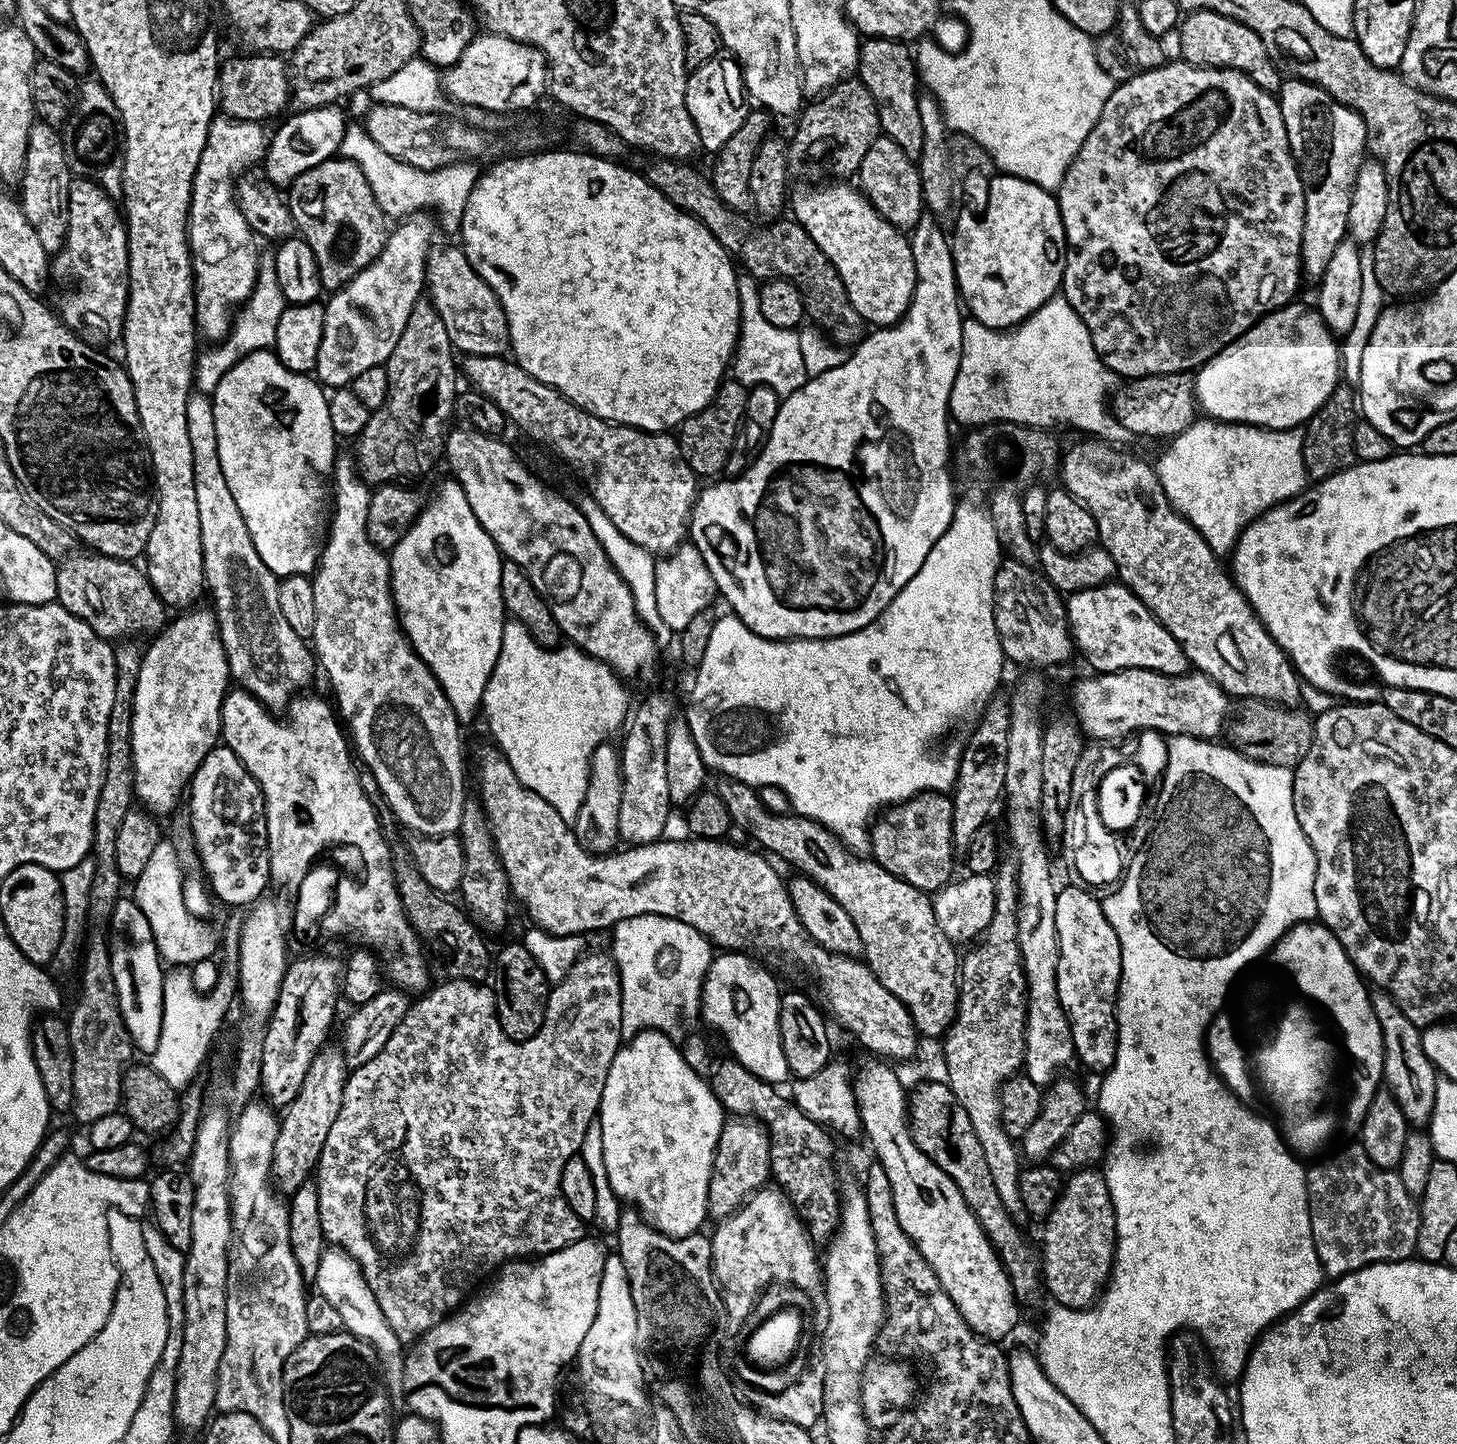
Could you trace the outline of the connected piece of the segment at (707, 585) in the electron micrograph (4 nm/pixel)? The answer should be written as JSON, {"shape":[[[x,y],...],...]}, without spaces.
{"shape":[[[685,542],[683,544],[679,544],[673,552],[669,552],[667,554],[661,555],[659,559],[655,561],[653,570],[652,570],[652,589],[650,591],[651,598],[653,597],[656,599],[656,616],[658,619],[661,620],[662,623],[665,624],[666,627],[669,628],[670,631],[672,631],[672,634],[679,634],[682,630],[686,630],[686,626],[690,622],[690,618],[694,618],[694,614],[698,614],[702,610],[706,610],[707,608],[712,608],[714,602],[712,602],[712,599],[717,599],[718,593],[716,591],[716,583],[714,582],[714,578],[710,574],[710,570],[708,567],[706,567],[706,561],[702,559],[702,554],[698,554],[698,550],[694,545],[692,545],[690,542]]]}

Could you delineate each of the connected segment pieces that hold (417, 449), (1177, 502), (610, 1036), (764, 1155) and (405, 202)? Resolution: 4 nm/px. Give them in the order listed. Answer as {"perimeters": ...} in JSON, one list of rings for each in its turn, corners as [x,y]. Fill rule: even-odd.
{"perimeters":[[[[421,298],[414,302],[414,310],[410,310],[410,319],[406,322],[406,330],[402,330],[402,338],[398,338],[398,346],[394,346],[386,367],[388,369],[388,393],[386,394],[386,402],[382,402],[382,406],[375,409],[369,415],[366,426],[360,431],[360,435],[355,441],[355,444],[357,444],[354,460],[358,465],[358,471],[364,477],[365,481],[372,486],[404,482],[407,481],[407,476],[414,475],[416,471],[428,472],[435,466],[436,459],[439,461],[444,455],[444,442],[446,439],[446,427],[444,428],[444,423],[448,419],[450,421],[453,419],[456,397],[458,395],[458,387],[456,388],[456,376],[458,380],[458,356],[450,342],[450,334],[446,334],[446,322],[442,322],[442,314],[438,314],[438,310],[431,299]]],[[[1196,418],[1188,429],[1182,430],[1181,433],[1171,438],[1169,448],[1160,456],[1160,464],[1155,465],[1156,476],[1160,479],[1162,490],[1173,508],[1196,527],[1198,534],[1202,534],[1202,538],[1206,538],[1210,550],[1214,550],[1217,556],[1224,558],[1236,547],[1236,539],[1243,534],[1245,526],[1251,524],[1253,520],[1260,517],[1266,510],[1270,510],[1275,504],[1286,502],[1309,487],[1310,479],[1306,466],[1303,464],[1303,436],[1304,433],[1300,428],[1259,428],[1253,424],[1225,424],[1211,418]]],[[[588,950],[577,958],[571,970],[565,974],[564,980],[559,981],[549,991],[544,1024],[538,1030],[538,1034],[534,1034],[529,1040],[519,1042],[512,1040],[502,1030],[500,1020],[496,1016],[496,992],[493,989],[484,988],[488,986],[481,986],[475,980],[445,979],[443,983],[444,985],[441,988],[434,989],[435,987],[433,987],[431,990],[425,991],[417,999],[421,1000],[417,1004],[415,1001],[409,1007],[408,1013],[404,1015],[404,1021],[396,1027],[394,1034],[390,1034],[390,1042],[386,1042],[386,1046],[382,1046],[382,1050],[378,1050],[378,1054],[374,1054],[374,1058],[370,1058],[370,1062],[366,1062],[362,1066],[349,1071],[348,1081],[342,1094],[342,1110],[338,1110],[338,1118],[334,1118],[334,1126],[330,1126],[330,1134],[326,1134],[326,1146],[322,1146],[320,1161],[314,1169],[314,1179],[318,1186],[318,1210],[320,1211],[325,1241],[329,1245],[347,1252],[355,1260],[356,1265],[360,1267],[366,1282],[370,1286],[374,1298],[378,1298],[378,1306],[382,1308],[382,1314],[386,1318],[390,1330],[394,1330],[394,1334],[398,1334],[398,1338],[402,1342],[419,1340],[435,1324],[439,1324],[441,1320],[445,1319],[441,1312],[430,1312],[430,1310],[442,1310],[442,1300],[438,1302],[438,1308],[432,1308],[430,1300],[434,1300],[438,1296],[440,1288],[442,1288],[442,1272],[444,1272],[446,1260],[464,1262],[462,1260],[464,1256],[466,1256],[466,1262],[470,1258],[474,1260],[468,1266],[466,1264],[456,1264],[456,1270],[450,1270],[444,1276],[446,1278],[446,1282],[444,1282],[444,1309],[451,1313],[461,1307],[462,1301],[465,1299],[464,1291],[476,1279],[484,1277],[488,1273],[495,1273],[497,1269],[509,1262],[516,1262],[521,1258],[539,1258],[548,1255],[549,1252],[562,1250],[585,1235],[585,1221],[581,1220],[578,1214],[574,1214],[574,1210],[566,1202],[566,1198],[562,1194],[560,1175],[568,1159],[579,1153],[586,1130],[597,1119],[602,1090],[606,1082],[606,1074],[610,1070],[610,1062],[614,1062],[614,1054],[622,1047],[620,971],[617,970],[615,960],[612,959],[607,951],[591,952],[591,950]],[[392,1140],[394,1140],[394,1150],[404,1150],[414,1178],[422,1184],[422,1192],[424,1192],[424,1226],[422,1226],[422,1238],[420,1238],[420,1244],[418,1244],[418,1250],[416,1250],[418,1254],[414,1254],[408,1264],[400,1264],[400,1266],[396,1266],[392,1270],[386,1270],[386,1272],[378,1274],[376,1254],[372,1250],[372,1246],[366,1244],[366,1240],[364,1240],[362,1212],[360,1212],[362,1210],[362,1188],[364,1188],[364,1172],[370,1168],[372,1158],[376,1158],[380,1152],[388,1150]]],[[[755,1118],[725,1119],[711,1168],[711,1190],[708,1192],[709,1215],[714,1218],[730,1216],[743,1203],[747,1194],[763,1187],[765,1185],[763,1183],[768,1182],[771,1177],[769,1160],[768,1130],[759,1120]]],[[[352,126],[345,127],[344,141],[340,143],[339,155],[343,159],[352,160],[366,174],[366,178],[370,182],[370,188],[374,190],[374,196],[378,198],[378,206],[382,206],[385,217],[407,218],[423,213],[425,210],[432,210],[428,208],[437,208],[441,216],[441,220],[438,220],[439,227],[441,224],[446,231],[452,232],[452,234],[459,233],[460,219],[466,210],[466,198],[470,198],[470,190],[474,190],[476,185],[478,168],[476,168],[477,165],[475,163],[461,162],[452,164],[448,168],[439,168],[433,172],[427,172],[421,168],[410,166],[398,158],[390,158],[390,154],[386,154],[386,150],[382,150],[382,146],[378,146],[378,142],[374,142],[366,134],[359,135],[356,136]]]]}

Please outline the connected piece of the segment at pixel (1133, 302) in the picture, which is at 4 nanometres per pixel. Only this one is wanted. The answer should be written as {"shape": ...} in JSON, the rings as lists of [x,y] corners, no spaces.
{"shape":[[[1183,58],[1166,62],[1157,68],[1146,68],[1137,71],[1136,75],[1128,81],[1117,83],[1112,89],[1110,98],[1106,98],[1106,106],[1102,106],[1102,114],[1098,114],[1098,122],[1094,122],[1094,130],[1086,134],[1086,142],[1078,150],[1078,154],[1070,162],[1066,174],[1062,178],[1059,188],[1055,189],[1056,204],[1060,208],[1060,217],[1064,223],[1064,243],[1067,245],[1064,254],[1064,282],[1062,294],[1070,302],[1070,306],[1082,318],[1086,330],[1090,334],[1090,342],[1094,342],[1094,350],[1100,361],[1105,364],[1108,371],[1120,378],[1139,378],[1142,376],[1158,376],[1174,374],[1175,372],[1189,372],[1199,369],[1214,354],[1222,351],[1227,344],[1234,342],[1243,332],[1250,330],[1250,326],[1257,324],[1266,314],[1270,314],[1279,308],[1285,308],[1293,303],[1296,291],[1302,281],[1302,269],[1300,266],[1300,247],[1302,246],[1302,222],[1304,221],[1304,187],[1300,181],[1300,172],[1296,169],[1296,160],[1292,157],[1290,142],[1286,134],[1286,126],[1282,122],[1282,110],[1280,101],[1275,95],[1262,90],[1244,72],[1233,68],[1199,68],[1193,64],[1187,64]]]}

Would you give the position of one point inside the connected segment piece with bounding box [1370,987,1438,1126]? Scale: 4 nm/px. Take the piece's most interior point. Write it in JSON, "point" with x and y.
{"point":[1411,1076]}

